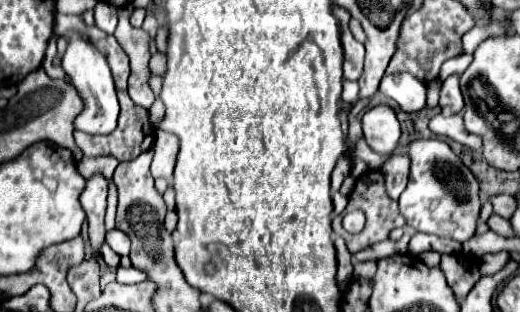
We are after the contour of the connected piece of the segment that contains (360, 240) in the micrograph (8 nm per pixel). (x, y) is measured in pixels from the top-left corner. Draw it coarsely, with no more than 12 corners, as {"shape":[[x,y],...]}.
{"shape":[[379,171],[357,179],[345,213],[365,213],[361,233],[341,233],[357,253],[403,227]]}

